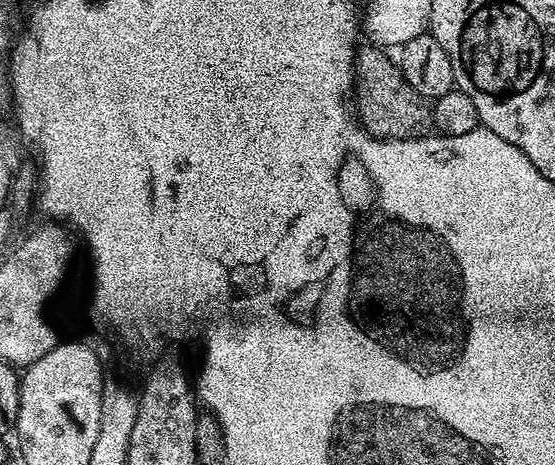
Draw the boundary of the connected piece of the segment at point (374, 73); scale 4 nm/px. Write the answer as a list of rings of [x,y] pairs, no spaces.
[[[366,46],[367,48],[360,47],[357,52],[357,59],[355,61],[355,82],[353,85],[353,96],[357,101],[357,119],[362,124],[363,129],[368,132],[371,136],[376,136],[379,140],[422,140],[432,131],[433,121],[431,119],[431,108],[429,107],[428,101],[424,97],[417,94],[417,90],[413,90],[413,86],[409,86],[409,82],[405,82],[403,77],[403,71],[399,69],[398,63],[394,59],[391,60],[386,51],[380,50],[375,46]]]

